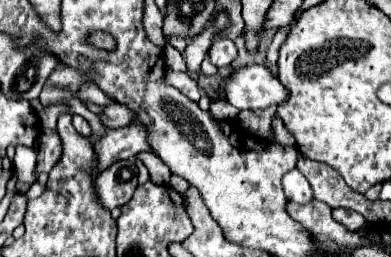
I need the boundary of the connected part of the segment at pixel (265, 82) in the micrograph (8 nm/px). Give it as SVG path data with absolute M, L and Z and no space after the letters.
M248 64L226 82L226 98L240 110L264 110L288 100L288 88L266 66Z

